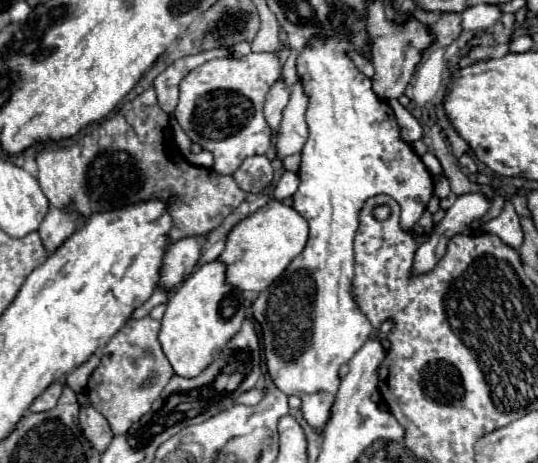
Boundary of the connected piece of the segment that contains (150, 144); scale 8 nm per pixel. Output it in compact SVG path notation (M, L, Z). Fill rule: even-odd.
M154 88L144 90L132 102L120 106L114 116L98 124L90 134L70 148L46 148L38 154L38 182L52 206L74 202L82 222L94 212L118 210L158 198L170 202L172 228L168 244L186 236L206 236L218 228L246 198L232 176L220 176L212 168L190 164L176 148L168 114L158 106Z

